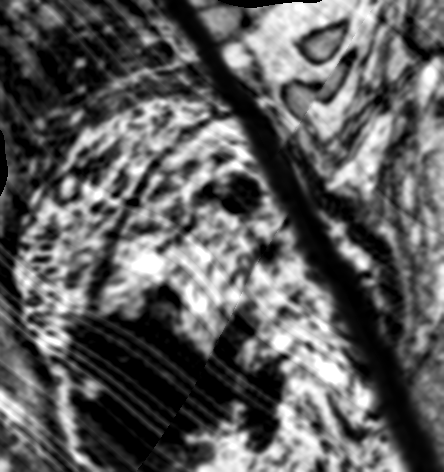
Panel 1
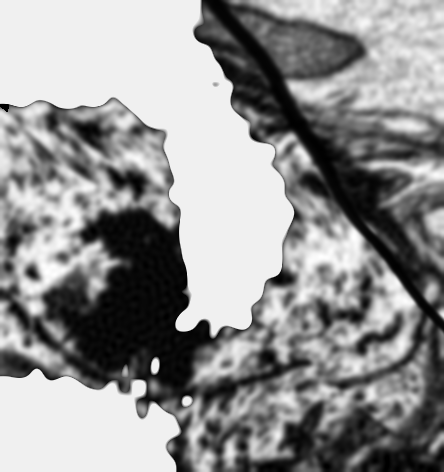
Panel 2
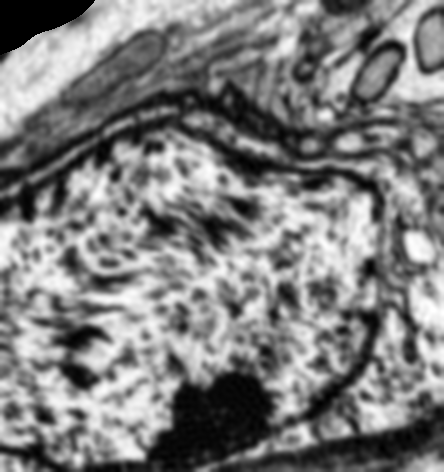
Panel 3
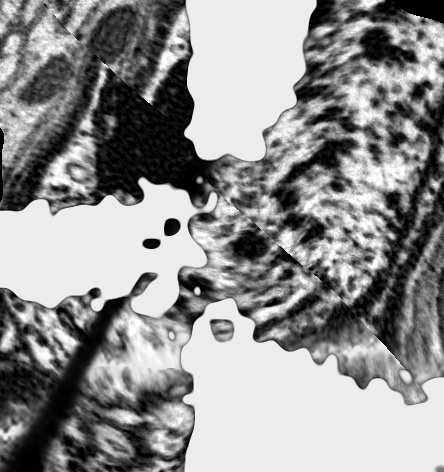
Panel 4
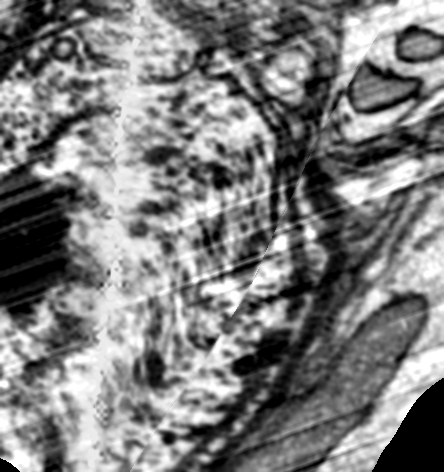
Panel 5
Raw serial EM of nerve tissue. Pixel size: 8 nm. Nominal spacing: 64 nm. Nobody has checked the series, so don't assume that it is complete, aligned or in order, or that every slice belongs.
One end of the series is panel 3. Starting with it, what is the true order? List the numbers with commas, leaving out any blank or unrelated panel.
3, 4, 5, 1, 2

